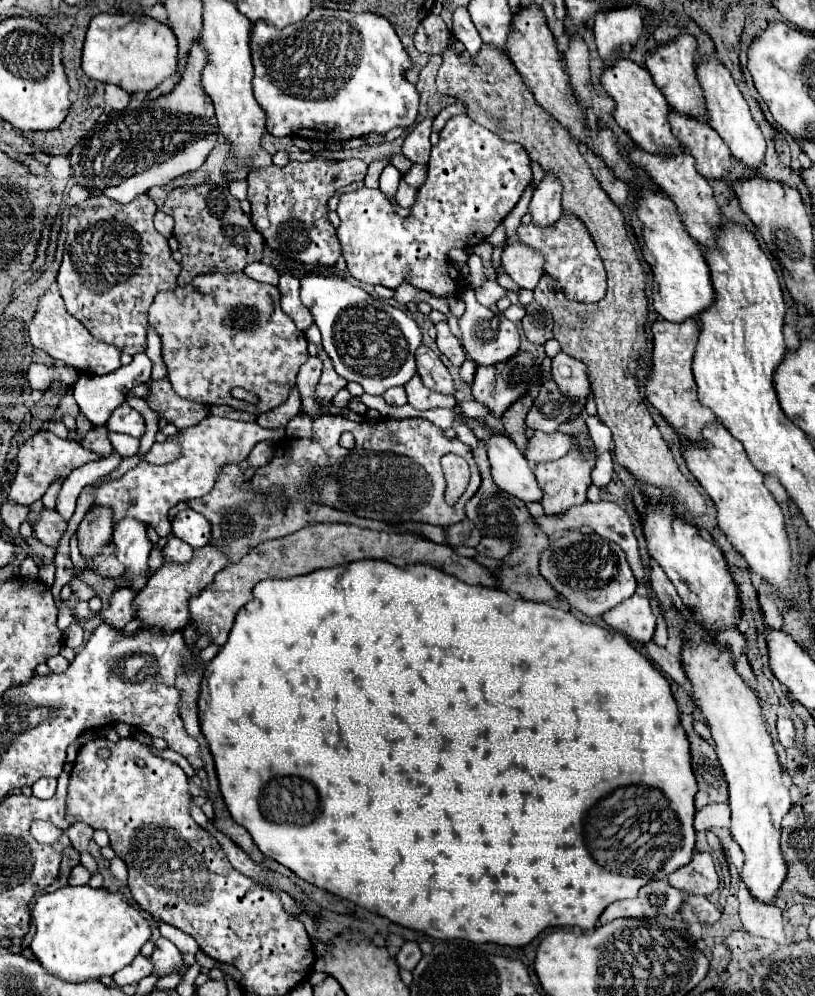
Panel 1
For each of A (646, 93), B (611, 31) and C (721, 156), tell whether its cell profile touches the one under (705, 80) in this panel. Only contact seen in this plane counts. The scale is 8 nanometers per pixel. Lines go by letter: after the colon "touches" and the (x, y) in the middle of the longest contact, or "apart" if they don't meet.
A: apart
B: apart
C: touches (721, 138)

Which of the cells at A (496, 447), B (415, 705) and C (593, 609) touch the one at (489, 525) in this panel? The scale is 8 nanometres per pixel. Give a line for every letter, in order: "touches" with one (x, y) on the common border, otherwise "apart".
A: touches (493, 478)
B: touches (532, 601)
C: touches (543, 575)

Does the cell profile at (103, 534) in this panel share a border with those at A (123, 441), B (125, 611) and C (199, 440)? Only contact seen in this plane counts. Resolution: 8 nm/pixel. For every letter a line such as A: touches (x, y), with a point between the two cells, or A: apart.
A: apart
B: apart
C: touches (107, 507)

